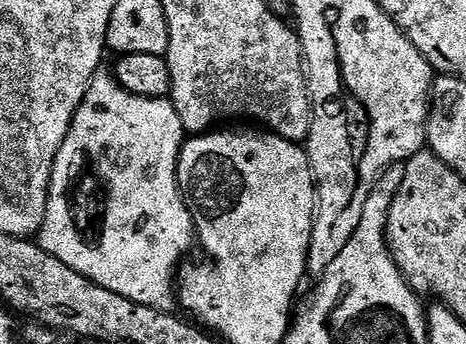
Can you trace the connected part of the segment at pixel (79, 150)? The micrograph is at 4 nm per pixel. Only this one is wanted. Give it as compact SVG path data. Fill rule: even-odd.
M99 72L91 83L90 90L84 95L72 119L68 135L54 160L48 191L48 207L42 229L36 234L37 244L41 245L44 251L48 251L48 255L56 255L60 263L68 263L72 271L80 271L80 275L100 283L100 287L108 287L108 291L116 291L116 295L124 295L124 299L132 299L132 303L140 303L144 307L169 310L170 304L173 306L176 301L176 270L183 260L182 253L188 252L190 244L193 246L196 241L194 220L189 207L186 206L182 189L178 186L178 156L182 150L183 140L184 130L180 123L180 115L176 115L173 101L164 97L137 97L124 87L120 87L109 72Z

